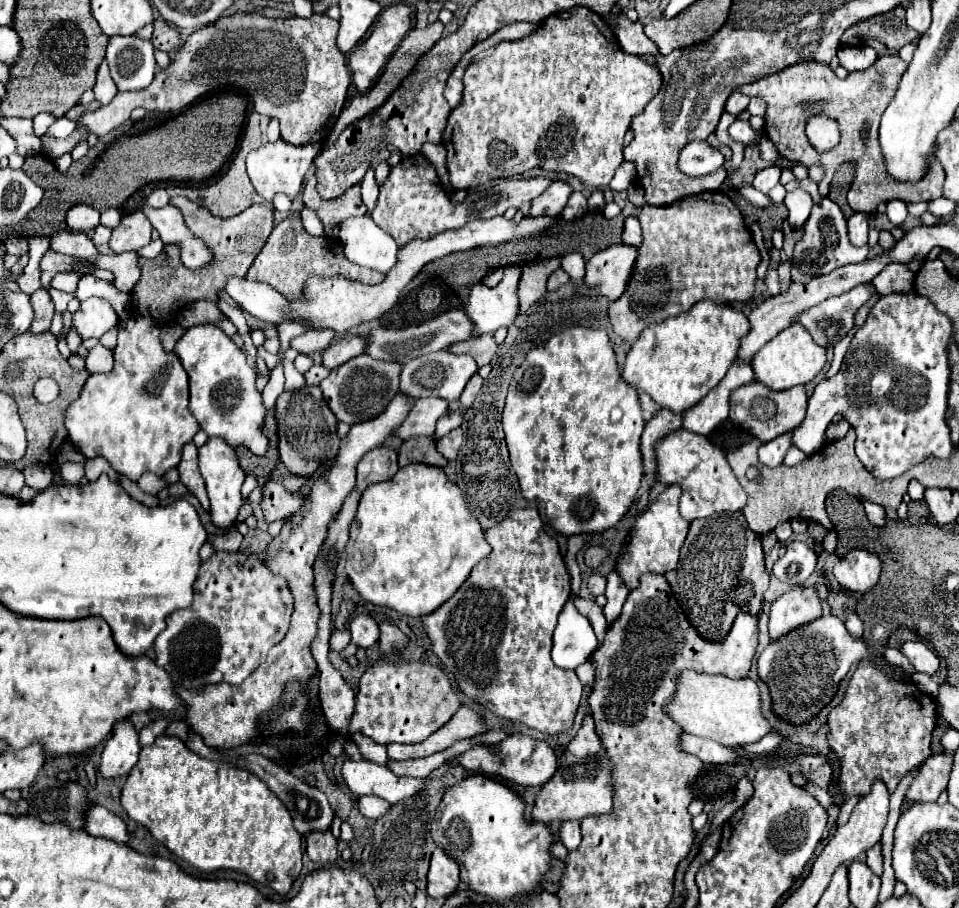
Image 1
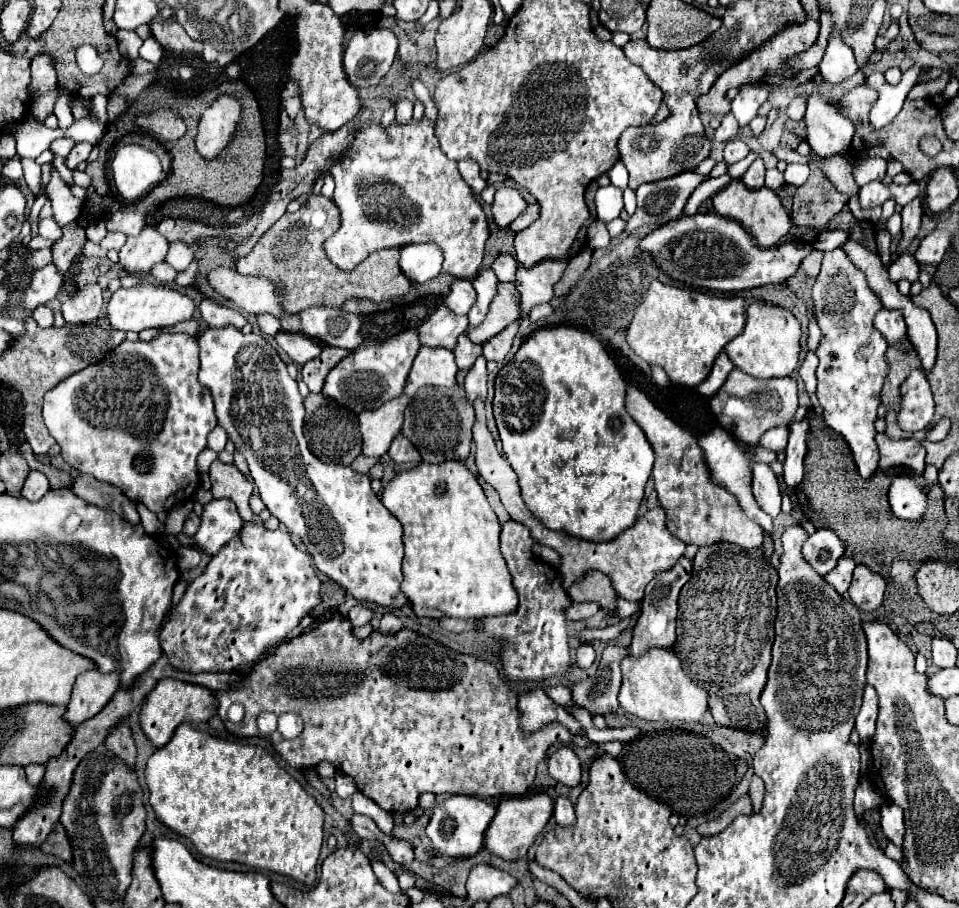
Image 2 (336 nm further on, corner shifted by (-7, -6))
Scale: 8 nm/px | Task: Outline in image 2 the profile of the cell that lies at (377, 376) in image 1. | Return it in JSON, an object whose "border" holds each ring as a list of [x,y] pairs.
{"border":[[[405,330],[397,336],[387,338],[381,344],[363,344],[353,350],[351,356],[343,358],[325,378],[323,394],[337,400],[341,406],[351,408],[355,414],[371,408],[379,408],[403,394],[407,374],[419,352],[417,330]]]}

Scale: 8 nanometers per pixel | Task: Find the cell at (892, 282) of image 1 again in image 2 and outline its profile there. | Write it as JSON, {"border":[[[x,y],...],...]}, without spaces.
{"border":[[[901,254],[901,258],[897,262],[893,262],[893,268],[889,268],[889,276],[891,276],[893,282],[909,280],[913,283],[917,280],[919,272],[920,267],[913,254]]]}

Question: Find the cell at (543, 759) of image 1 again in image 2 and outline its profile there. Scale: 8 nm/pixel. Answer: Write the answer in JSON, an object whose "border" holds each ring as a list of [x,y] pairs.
{"border":[[[559,746],[549,756],[549,776],[571,788],[581,782],[581,762],[569,746]]]}

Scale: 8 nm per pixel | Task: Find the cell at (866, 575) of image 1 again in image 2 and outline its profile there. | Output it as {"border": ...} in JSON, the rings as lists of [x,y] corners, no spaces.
{"border":[[[857,564],[849,586],[849,598],[853,600],[853,604],[865,612],[873,612],[881,606],[883,594],[885,594],[885,580],[867,566]]]}

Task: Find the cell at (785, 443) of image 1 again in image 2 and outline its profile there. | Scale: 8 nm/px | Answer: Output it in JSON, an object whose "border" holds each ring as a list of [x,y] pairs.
{"border":[[[757,462],[753,466],[753,496],[771,518],[775,518],[781,512],[779,480],[769,464]]]}

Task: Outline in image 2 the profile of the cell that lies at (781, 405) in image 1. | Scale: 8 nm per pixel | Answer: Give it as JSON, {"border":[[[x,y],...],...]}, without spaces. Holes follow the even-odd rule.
{"border":[[[733,370],[727,378],[727,382],[721,386],[721,390],[713,396],[711,400],[711,410],[715,412],[715,416],[721,420],[721,424],[725,428],[729,428],[743,444],[747,446],[755,446],[759,444],[763,432],[777,428],[777,426],[785,426],[789,428],[795,412],[797,412],[797,384],[793,378],[771,378],[771,380],[757,380],[753,376],[747,376],[745,372]],[[727,400],[735,400],[739,410],[735,416],[725,416],[723,408],[727,404]]]}

